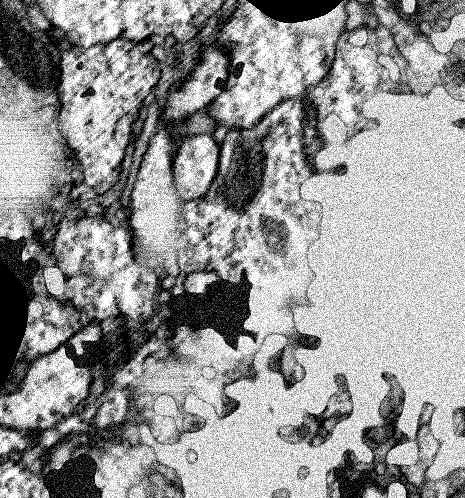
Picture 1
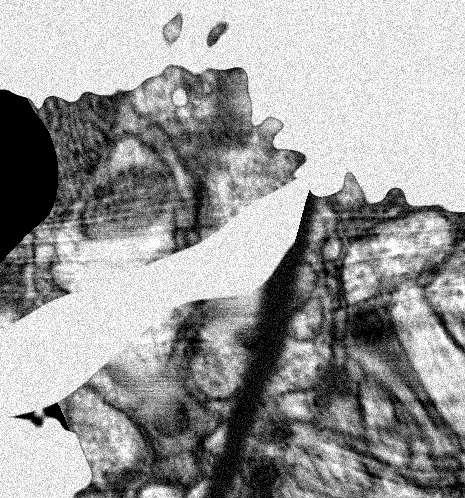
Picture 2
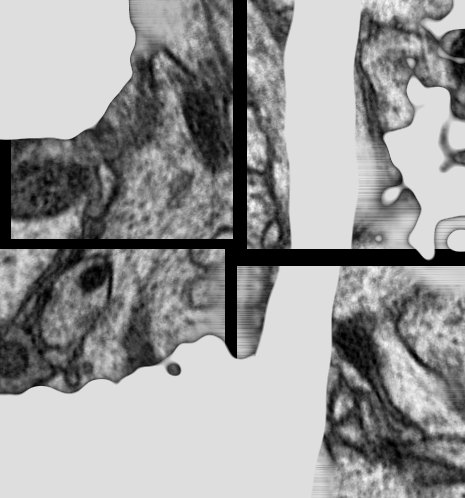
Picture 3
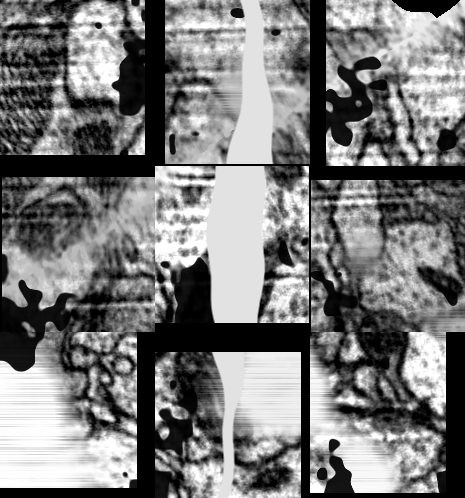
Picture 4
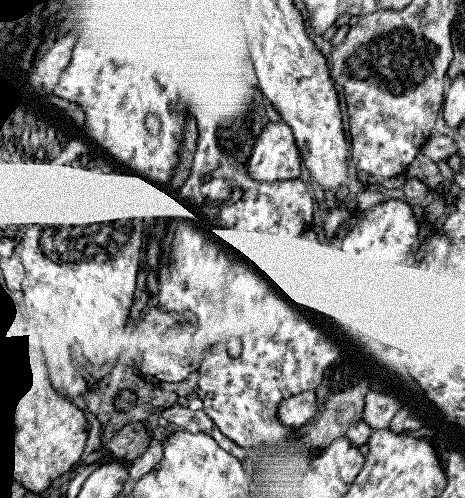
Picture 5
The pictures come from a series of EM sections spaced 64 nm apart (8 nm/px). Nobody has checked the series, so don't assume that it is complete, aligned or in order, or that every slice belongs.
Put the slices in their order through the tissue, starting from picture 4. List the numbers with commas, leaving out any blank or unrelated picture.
4, 1, 3, 2, 5

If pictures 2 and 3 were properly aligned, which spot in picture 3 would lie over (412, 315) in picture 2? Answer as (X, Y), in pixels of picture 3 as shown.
(388, 342)

